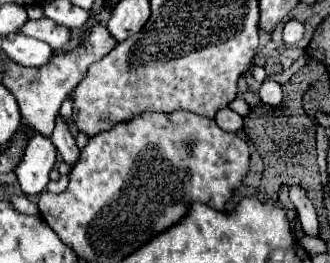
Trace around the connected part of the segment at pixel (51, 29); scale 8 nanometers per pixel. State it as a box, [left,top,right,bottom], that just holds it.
[22,17,70,49]

